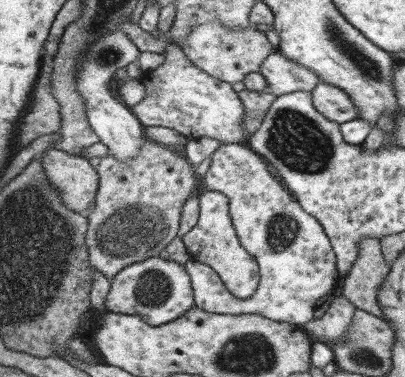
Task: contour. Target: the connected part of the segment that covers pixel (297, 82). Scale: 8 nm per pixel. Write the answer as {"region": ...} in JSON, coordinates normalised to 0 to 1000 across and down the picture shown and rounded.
{"region":[[[674,133],[647,162],[637,191],[662,220],[667,247],[679,257],[731,241],[768,241],[788,220],[785,204],[760,183],[721,167]]]}

